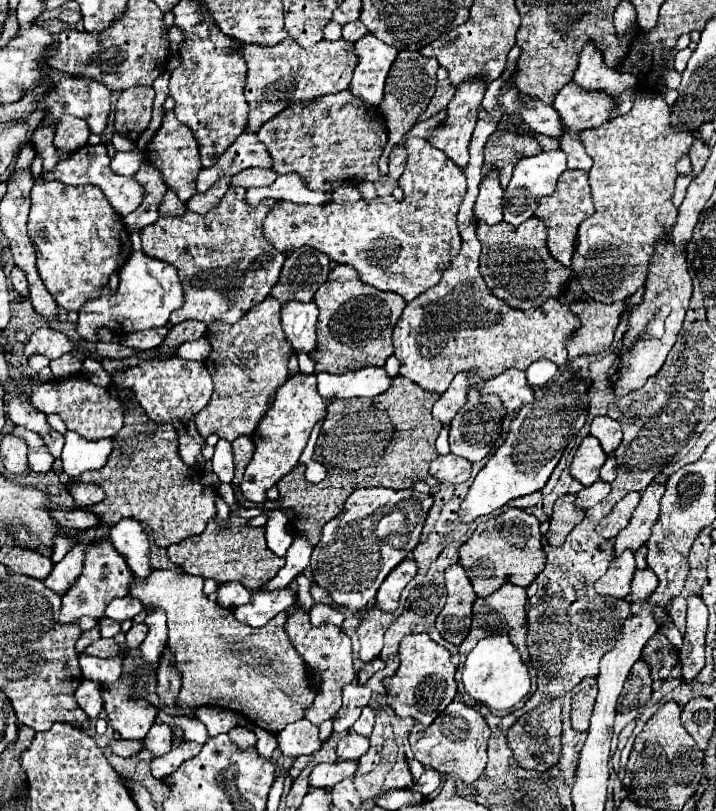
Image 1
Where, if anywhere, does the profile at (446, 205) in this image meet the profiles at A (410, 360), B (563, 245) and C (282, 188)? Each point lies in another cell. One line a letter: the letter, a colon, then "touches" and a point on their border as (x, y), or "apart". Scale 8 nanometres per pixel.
A: touches (460, 237)
B: apart
C: touches (304, 204)

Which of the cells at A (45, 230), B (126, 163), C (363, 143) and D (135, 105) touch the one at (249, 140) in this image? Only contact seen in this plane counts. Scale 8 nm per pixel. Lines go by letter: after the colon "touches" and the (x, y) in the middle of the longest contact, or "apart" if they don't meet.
A: apart
B: apart
C: touches (265, 148)
D: apart

